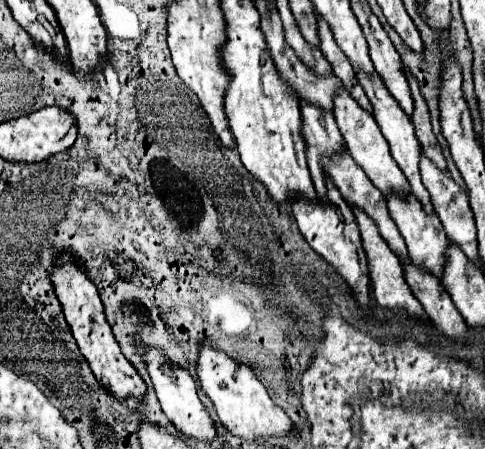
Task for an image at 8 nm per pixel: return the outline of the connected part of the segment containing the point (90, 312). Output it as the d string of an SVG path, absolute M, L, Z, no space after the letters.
M60 251L60 255L56 255L56 263L54 263L54 271L52 271L50 279L52 279L52 287L56 291L56 297L60 299L66 323L70 325L70 331L72 331L82 355L90 363L90 369L92 369L94 377L98 379L98 383L102 387L106 387L110 393L114 393L120 401L130 395L144 399L146 385L140 379L140 375L136 373L136 369L122 355L120 345L116 343L114 333L106 321L98 289L88 279L88 275L84 275L84 265L70 251Z

